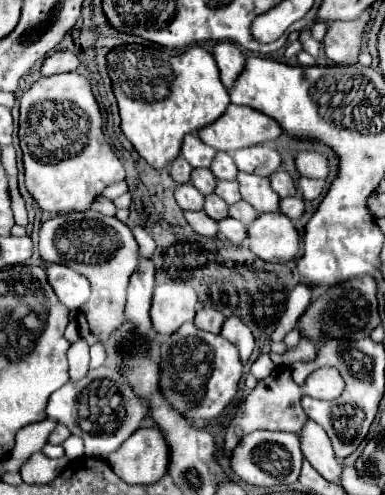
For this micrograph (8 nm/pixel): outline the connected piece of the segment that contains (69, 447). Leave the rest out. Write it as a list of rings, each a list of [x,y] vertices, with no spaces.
[[[69,436],[65,442],[63,442],[63,448],[65,448],[65,456],[69,460],[75,460],[79,456],[83,456],[83,440],[79,436]]]

